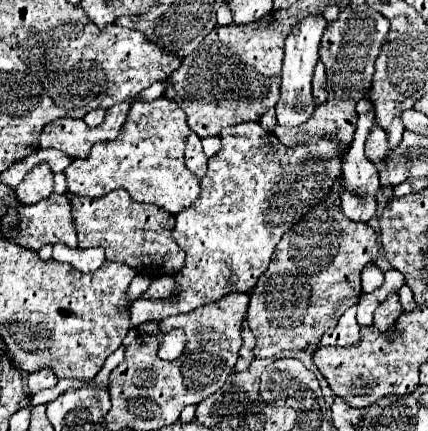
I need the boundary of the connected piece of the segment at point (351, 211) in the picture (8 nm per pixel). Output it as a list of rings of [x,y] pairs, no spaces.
[[[351,192],[341,194],[341,212],[355,222],[369,222],[375,216],[375,198],[357,198]]]

